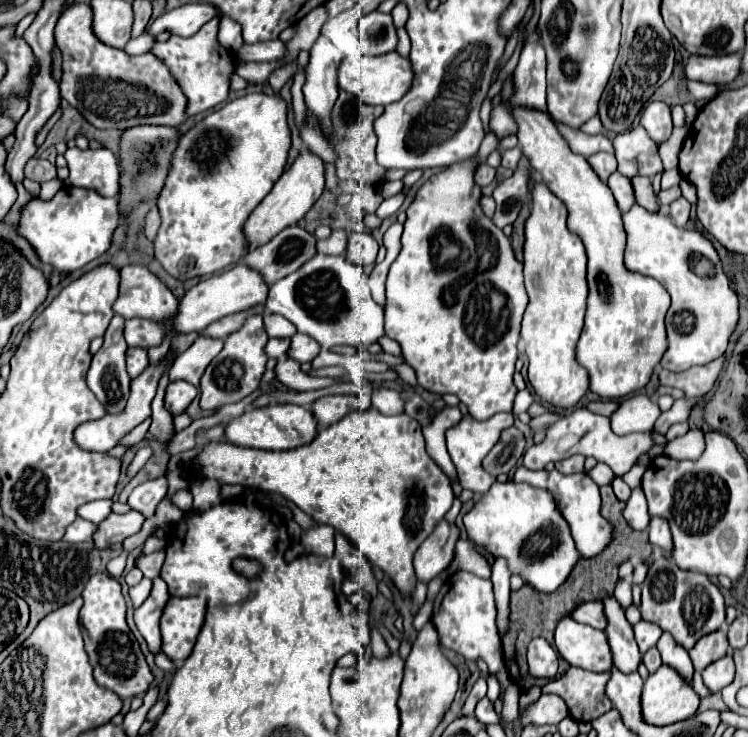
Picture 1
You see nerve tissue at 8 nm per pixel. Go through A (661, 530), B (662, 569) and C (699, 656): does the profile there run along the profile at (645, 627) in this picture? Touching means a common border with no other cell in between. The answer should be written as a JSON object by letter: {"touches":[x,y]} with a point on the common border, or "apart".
{"A":"apart","B":{"touches":[653,622]},"C":"apart"}

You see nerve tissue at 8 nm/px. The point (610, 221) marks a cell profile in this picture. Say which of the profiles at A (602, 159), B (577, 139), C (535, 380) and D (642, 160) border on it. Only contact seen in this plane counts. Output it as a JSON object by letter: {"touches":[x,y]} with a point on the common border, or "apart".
{"A":{"touches":[595,171]},"B":{"touches":[566,142]},"C":{"touches":[586,275]},"D":"apart"}

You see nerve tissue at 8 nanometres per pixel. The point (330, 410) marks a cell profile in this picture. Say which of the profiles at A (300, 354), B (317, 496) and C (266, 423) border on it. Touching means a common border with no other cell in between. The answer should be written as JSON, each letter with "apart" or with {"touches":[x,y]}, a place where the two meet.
{"A":"apart","B":{"touches":[345,416]},"C":{"touches":[314,416]}}

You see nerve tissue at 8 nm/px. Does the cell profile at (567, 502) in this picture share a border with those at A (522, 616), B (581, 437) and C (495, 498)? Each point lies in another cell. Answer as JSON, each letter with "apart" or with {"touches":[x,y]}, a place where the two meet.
{"A":{"touches":[607,520]},"B":{"touches":[530,468]},"C":{"touches":[556,511]}}

